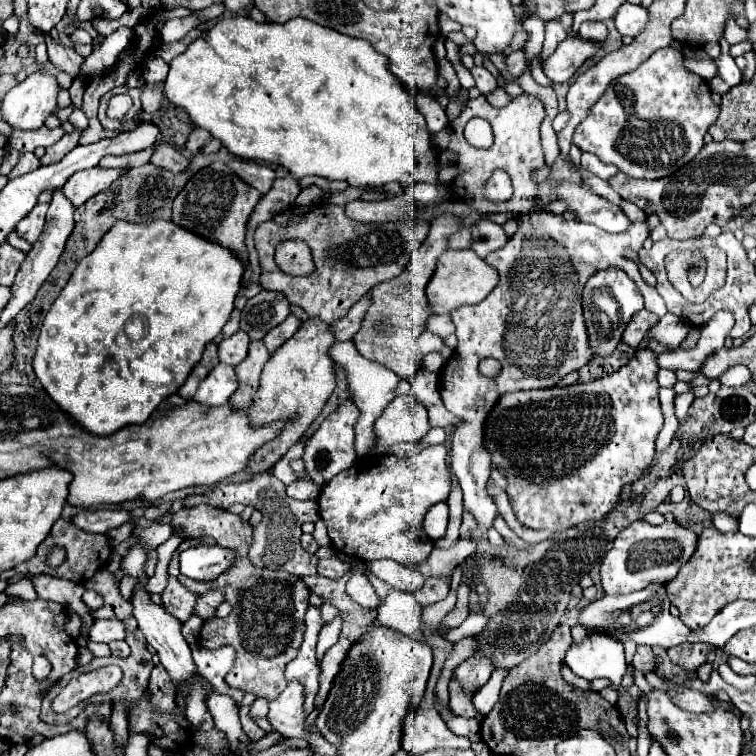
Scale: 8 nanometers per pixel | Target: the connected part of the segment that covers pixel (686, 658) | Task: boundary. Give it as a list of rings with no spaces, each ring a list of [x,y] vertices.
[[[683,644],[667,650],[669,658],[673,663],[686,669],[687,671],[696,671],[705,660],[707,654],[715,650],[709,644]]]

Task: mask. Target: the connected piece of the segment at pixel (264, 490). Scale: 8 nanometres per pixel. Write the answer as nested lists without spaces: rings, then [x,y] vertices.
[[[265,472],[247,482],[219,484],[201,496],[191,496],[189,504],[185,504],[185,506],[195,506],[195,504],[231,506],[235,502],[253,504],[263,514],[263,520],[253,528],[253,544],[249,548],[249,560],[253,566],[269,568],[269,570],[287,570],[295,576],[307,576],[307,574],[317,572],[317,556],[303,550],[303,546],[299,542],[301,524],[307,520],[319,520],[319,506],[315,500],[299,502],[299,500],[287,498],[285,484],[279,482],[273,474]]]

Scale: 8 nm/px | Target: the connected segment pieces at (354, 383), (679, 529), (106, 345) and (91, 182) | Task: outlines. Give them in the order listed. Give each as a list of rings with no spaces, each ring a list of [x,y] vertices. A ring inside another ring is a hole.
[[[337,342],[331,346],[331,358],[339,366],[343,366],[347,370],[349,392],[353,396],[351,400],[361,410],[361,416],[359,416],[359,420],[355,424],[355,434],[357,434],[357,438],[355,438],[355,450],[357,450],[357,456],[363,456],[363,454],[367,454],[371,450],[371,442],[375,440],[371,426],[381,416],[381,412],[385,410],[385,406],[397,396],[397,384],[399,384],[401,378],[397,374],[391,374],[389,368],[385,368],[381,364],[375,364],[375,362],[371,362],[367,358],[363,358],[357,350],[353,350],[353,344],[351,342],[339,342],[339,344],[341,344],[339,350],[337,350]],[[343,344],[347,344],[347,346],[343,346]]]
[[[633,522],[613,542],[613,548],[601,562],[601,586],[605,594],[627,594],[643,590],[649,582],[671,582],[681,566],[693,556],[697,534],[677,522],[663,522],[651,526],[647,522]]]
[[[155,220],[151,224],[145,222],[115,222],[115,226],[101,238],[99,246],[91,252],[91,256],[83,258],[79,262],[79,266],[75,268],[75,272],[71,274],[67,286],[61,290],[59,298],[53,302],[51,310],[47,312],[43,326],[41,326],[41,334],[39,334],[39,346],[33,358],[33,370],[37,374],[37,378],[41,380],[43,388],[47,390],[47,394],[67,412],[73,416],[75,422],[79,422],[83,428],[87,428],[93,434],[101,434],[101,436],[109,436],[113,432],[117,432],[119,428],[127,426],[127,424],[143,424],[151,412],[169,396],[175,394],[179,390],[179,386],[185,382],[185,378],[189,376],[189,372],[193,370],[193,366],[201,360],[201,354],[205,350],[205,346],[221,332],[221,328],[225,326],[225,322],[229,320],[233,308],[235,308],[235,298],[241,292],[241,280],[243,280],[243,262],[239,262],[239,258],[235,258],[235,254],[231,254],[229,250],[223,250],[223,246],[215,246],[213,242],[207,242],[205,238],[199,238],[197,234],[191,234],[189,230],[179,228],[179,224],[175,224],[173,220]],[[131,316],[143,316],[149,324],[149,332],[143,340],[133,342],[127,338],[125,334],[125,322]]]
[[[87,168],[81,172],[75,172],[63,186],[63,194],[71,200],[71,204],[75,208],[83,206],[89,198],[93,198],[95,194],[107,190],[119,176],[123,174],[121,168],[115,170],[107,170],[107,168]]]

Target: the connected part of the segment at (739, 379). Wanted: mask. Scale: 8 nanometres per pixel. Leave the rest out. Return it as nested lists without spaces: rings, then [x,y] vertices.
[[[733,366],[727,372],[723,372],[719,376],[719,380],[721,380],[721,384],[727,384],[727,386],[743,386],[745,382],[751,380],[751,374],[743,372],[743,366]]]

